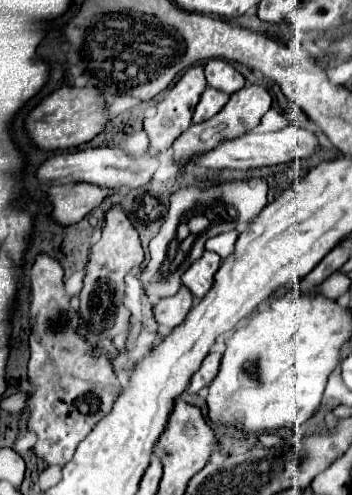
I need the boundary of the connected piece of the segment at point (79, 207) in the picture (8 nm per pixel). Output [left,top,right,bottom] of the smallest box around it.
[49,182,111,226]

